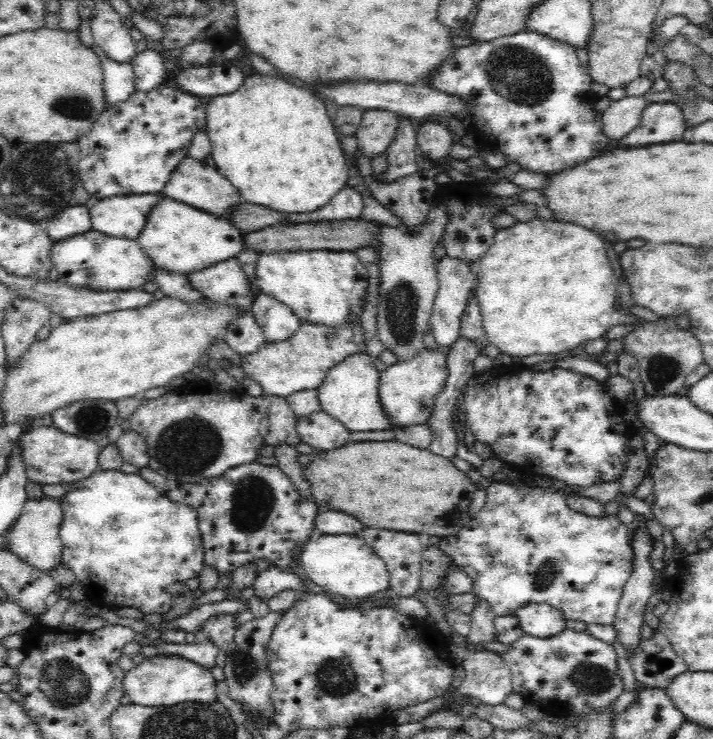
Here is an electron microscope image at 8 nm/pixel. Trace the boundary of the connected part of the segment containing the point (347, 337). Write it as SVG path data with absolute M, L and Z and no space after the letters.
M360 320L345 327L324 327L302 321L300 328L288 340L266 342L256 352L240 355L240 367L247 378L256 382L263 389L263 395L285 398L300 390L318 389L332 365L344 361L345 357L350 356L352 352L365 352L364 332Z

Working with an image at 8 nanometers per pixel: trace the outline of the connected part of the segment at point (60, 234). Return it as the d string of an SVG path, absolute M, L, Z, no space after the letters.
M73 206L64 209L61 213L43 221L46 234L53 241L64 240L72 235L88 232L90 228L90 215L88 208Z

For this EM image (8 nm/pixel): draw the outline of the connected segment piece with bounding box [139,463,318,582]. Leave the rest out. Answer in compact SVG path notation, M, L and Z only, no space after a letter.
M241 464L222 476L200 479L194 484L164 478L149 466L139 469L139 475L154 485L161 496L198 510L205 565L216 570L223 582L237 568L262 558L270 565L291 571L292 565L299 562L300 550L312 540L318 514L316 504L300 495L277 466Z

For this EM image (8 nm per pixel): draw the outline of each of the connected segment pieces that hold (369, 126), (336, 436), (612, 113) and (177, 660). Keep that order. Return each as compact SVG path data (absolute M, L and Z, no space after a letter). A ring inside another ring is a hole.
M384 109L363 111L360 126L354 134L357 148L370 159L377 157L390 146L398 128L398 115L394 112Z
M323 411L296 418L296 431L302 442L317 450L334 450L348 442L351 432Z
M645 94L642 96L627 96L626 98L612 101L610 106L603 112L603 133L610 139L622 140L632 132L633 128L640 122L643 110L652 103L647 100Z
M156 654L151 657L144 657L141 662L134 664L134 667L125 672L122 680L124 695L128 695L132 704L144 706L172 706L180 702L212 702L216 700L216 679L212 677L208 667L200 666L191 660L186 660L183 656L162 656Z

